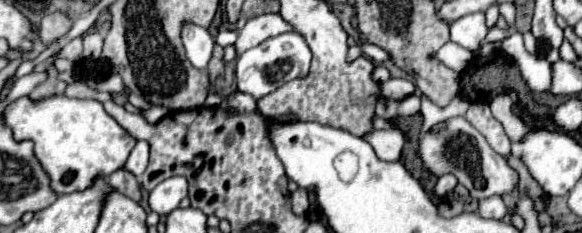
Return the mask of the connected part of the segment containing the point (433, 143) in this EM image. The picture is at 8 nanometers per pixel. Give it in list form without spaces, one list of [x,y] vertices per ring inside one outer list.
[[[456,116],[446,120],[446,126],[438,132],[424,132],[418,138],[418,156],[424,164],[424,170],[434,174],[436,178],[444,174],[454,174],[458,182],[470,192],[472,198],[482,200],[494,194],[506,194],[518,184],[516,172],[506,164],[506,158],[496,154],[488,140],[464,118]]]

